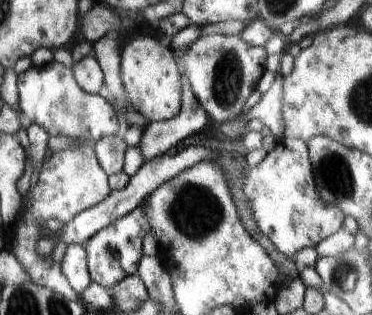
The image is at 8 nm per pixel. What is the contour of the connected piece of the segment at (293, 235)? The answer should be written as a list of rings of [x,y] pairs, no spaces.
[[[279,138],[276,147],[272,148],[255,166],[250,165],[245,175],[245,184],[242,191],[251,203],[254,219],[260,231],[276,246],[282,255],[293,261],[294,255],[304,247],[314,247],[317,244],[334,235],[340,227],[343,227],[345,213],[338,209],[337,205],[326,202],[317,190],[312,177],[312,166],[307,150],[307,142],[292,138]]]

